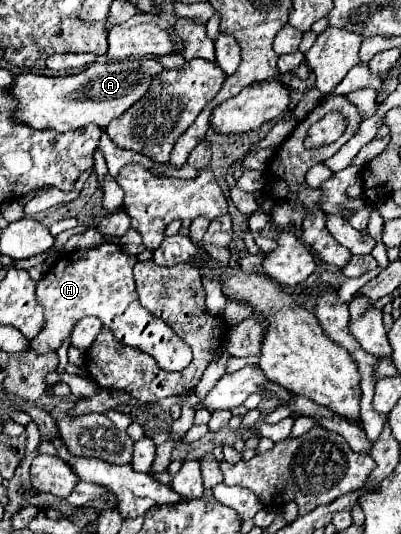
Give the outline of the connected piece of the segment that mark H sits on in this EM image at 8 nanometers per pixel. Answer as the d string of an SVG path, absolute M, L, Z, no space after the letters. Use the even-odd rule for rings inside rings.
M104 242L92 250L76 250L62 252L44 278L36 284L38 302L44 308L44 328L36 338L32 338L32 348L38 354L46 354L56 350L70 334L78 320L86 316L96 316L108 328L118 342L140 348L154 356L154 360L164 370L182 370L192 360L192 352L182 338L164 324L164 320L152 316L146 308L142 308L132 268L136 264L136 256L126 254L118 244Z

